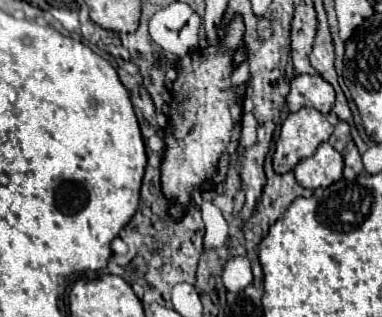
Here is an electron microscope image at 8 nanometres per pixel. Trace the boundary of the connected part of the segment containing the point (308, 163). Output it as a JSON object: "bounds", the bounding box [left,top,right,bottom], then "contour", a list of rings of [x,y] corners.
{"bounds":[293,143,343,189],"contour":[[[321,143],[311,157],[305,157],[295,165],[293,173],[307,189],[329,187],[343,177],[343,157],[329,143]]]}

